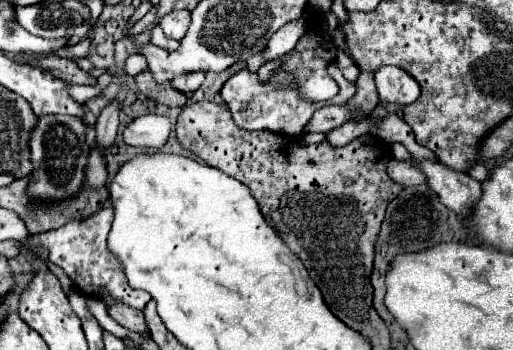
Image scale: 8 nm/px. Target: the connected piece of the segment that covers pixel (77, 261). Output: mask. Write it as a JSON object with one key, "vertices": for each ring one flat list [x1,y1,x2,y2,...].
{"vertices":[[105,204,95,216,89,216,81,222,69,222,57,230,51,232,41,232,39,236,27,236,27,240,19,242,21,250,29,246,43,246,49,250,49,260,65,270,65,274,75,282,75,288,85,294,85,296,97,296,99,288,105,288,109,294,115,298,127,302,129,306,143,310,151,296,143,290,133,290,127,284,127,278,121,270,121,264,115,260,115,256,107,250,107,234,111,230,111,220,113,220,113,208,111,204]]}

